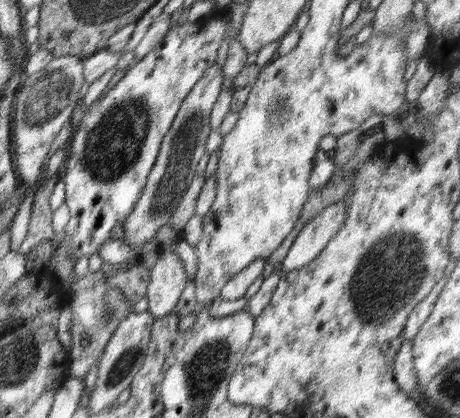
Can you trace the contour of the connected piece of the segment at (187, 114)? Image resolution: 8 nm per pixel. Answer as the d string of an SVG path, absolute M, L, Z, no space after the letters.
M215 62L215 65L209 66L209 70L205 71L205 75L183 99L170 130L163 137L156 161L147 178L147 184L141 192L141 198L124 220L123 226L119 228L120 232L117 234L119 239L124 240L132 248L142 248L145 242L155 238L155 234L162 226L169 224L181 198L196 178L197 163L206 152L206 140L212 132L210 128L211 112L215 101L222 92L221 85L224 79L223 66L219 66Z

